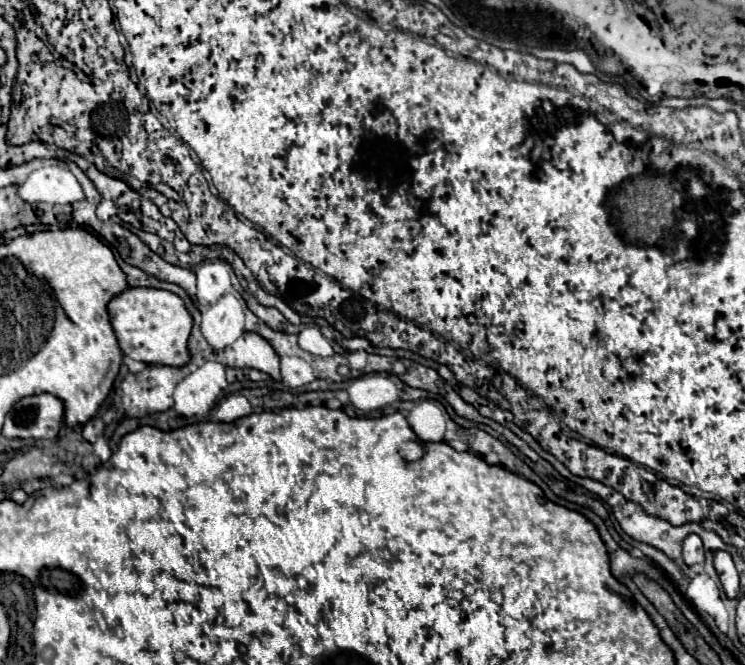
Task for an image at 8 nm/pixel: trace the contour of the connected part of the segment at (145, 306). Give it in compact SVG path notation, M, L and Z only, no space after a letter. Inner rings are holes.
M149 287L127 289L109 303L109 315L119 347L127 357L147 365L169 367L183 367L191 359L191 353L187 353L187 341L191 337L193 317L179 295Z

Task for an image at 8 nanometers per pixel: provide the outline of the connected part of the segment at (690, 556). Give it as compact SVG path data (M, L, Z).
M689 535L683 541L683 559L687 565L697 565L705 561L705 549L699 535Z

